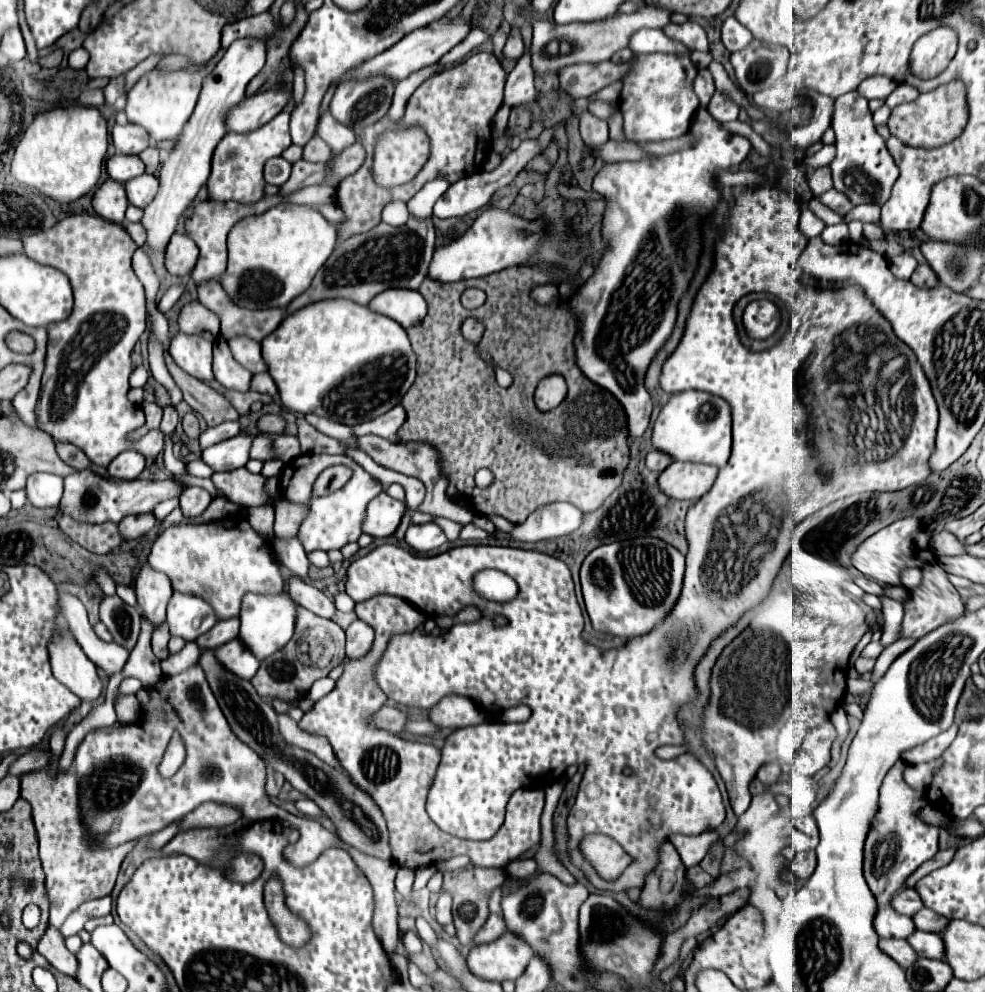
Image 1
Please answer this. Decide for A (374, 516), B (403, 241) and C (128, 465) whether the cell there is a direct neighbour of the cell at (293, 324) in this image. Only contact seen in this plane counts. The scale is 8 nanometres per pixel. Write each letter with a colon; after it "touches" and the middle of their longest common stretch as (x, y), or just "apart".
A: apart
B: touches (328, 300)
C: apart

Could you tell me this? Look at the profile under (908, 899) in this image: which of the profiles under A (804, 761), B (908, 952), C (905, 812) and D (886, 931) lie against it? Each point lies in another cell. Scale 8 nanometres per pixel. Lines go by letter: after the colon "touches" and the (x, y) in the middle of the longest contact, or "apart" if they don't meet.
A: apart
B: apart
C: touches (894, 895)
D: touches (900, 913)

